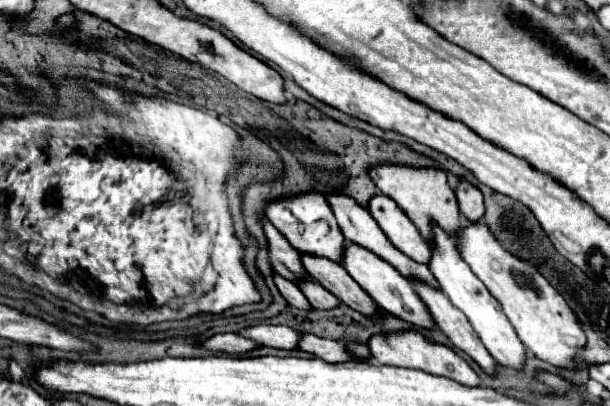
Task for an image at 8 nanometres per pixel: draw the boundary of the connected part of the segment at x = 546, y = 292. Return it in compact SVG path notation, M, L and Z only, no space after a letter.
M469 223L467 227L461 227L461 231L455 235L455 245L471 271L501 303L503 313L515 327L523 345L541 361L547 361L555 367L577 367L575 357L577 349L585 345L585 335L577 325L575 313L567 307L563 295L559 295L559 291L551 287L547 279L539 275L539 271L533 271L529 263L523 263L505 251L483 223Z

